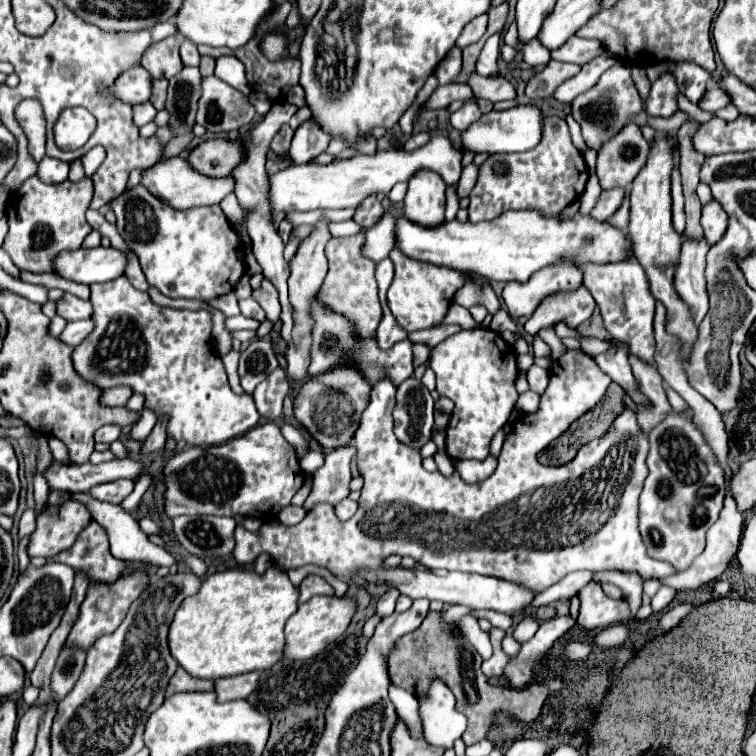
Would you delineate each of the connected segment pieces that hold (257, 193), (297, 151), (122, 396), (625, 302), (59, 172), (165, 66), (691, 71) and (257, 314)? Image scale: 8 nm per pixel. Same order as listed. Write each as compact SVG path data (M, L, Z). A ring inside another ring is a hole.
M276 100L274 106L272 106L272 110L266 114L266 118L264 118L262 122L258 122L258 124L252 128L250 138L244 140L244 146L246 146L246 162L240 164L240 166L232 172L234 178L236 178L236 190L234 190L234 194L236 194L236 198L238 198L240 206L242 206L242 210L246 212L246 228L248 228L248 236L250 236L250 240L252 240L252 252L254 252L254 256L256 256L260 268L262 268L262 274L264 274L266 278L270 278L272 284L274 284L274 286L278 288L278 292L280 292L280 304L282 304L282 316L280 316L280 318L282 318L282 322L284 322L284 326L282 326L282 338L284 338L286 342L290 342L290 330L292 330L292 306L290 306L290 302L288 302L288 286L286 286L286 280L288 280L290 270L288 270L288 264L286 264L286 260L284 260L284 256L282 256L282 252L284 252L284 242L282 242L282 238L278 236L278 232L276 232L276 228L274 228L274 224L272 224L272 210L268 208L268 174L266 174L266 170L264 170L264 162L266 162L266 152L268 152L268 148L270 148L270 140L274 138L274 134L276 134L284 124L290 122L290 118L296 114L296 110L298 110L298 106L294 106L294 104L286 102L286 100Z
M310 118L304 124L300 124L300 128L296 130L288 158L294 164L306 164L306 162L314 160L318 154L326 152L330 140L332 140L332 136L328 136L328 132L324 132L320 128L320 124L316 124L316 120Z
M116 386L116 388L110 388L110 390L102 392L100 404L106 404L106 406L126 406L126 402L128 402L130 396L132 396L130 388Z
M628 258L626 262L606 264L606 266L588 264L584 268L584 286L592 292L596 304L600 306L604 326L610 332L610 336L628 342L630 354L638 356L640 360L646 360L648 364L654 364L654 352L656 352L656 342L652 332L654 296L648 288L646 272L638 264L638 260Z
M44 156L38 164L38 174L42 182L46 184L60 184L68 178L68 164L50 156Z
M168 36L160 42L150 44L150 48L142 56L142 66L150 72L152 78L172 78L182 70L182 60L178 56L180 38Z
M660 62L646 68L646 76L650 82L655 82L658 74L664 70L672 70L678 82L680 92L694 104L700 102L700 96L704 96L708 82L710 82L710 72L692 64L692 62Z
M254 298L240 300L238 304L240 304L240 310L242 310L244 316L252 316L252 318L256 318L256 320L260 320L260 322L266 318L266 312L262 310L262 306L260 306Z

